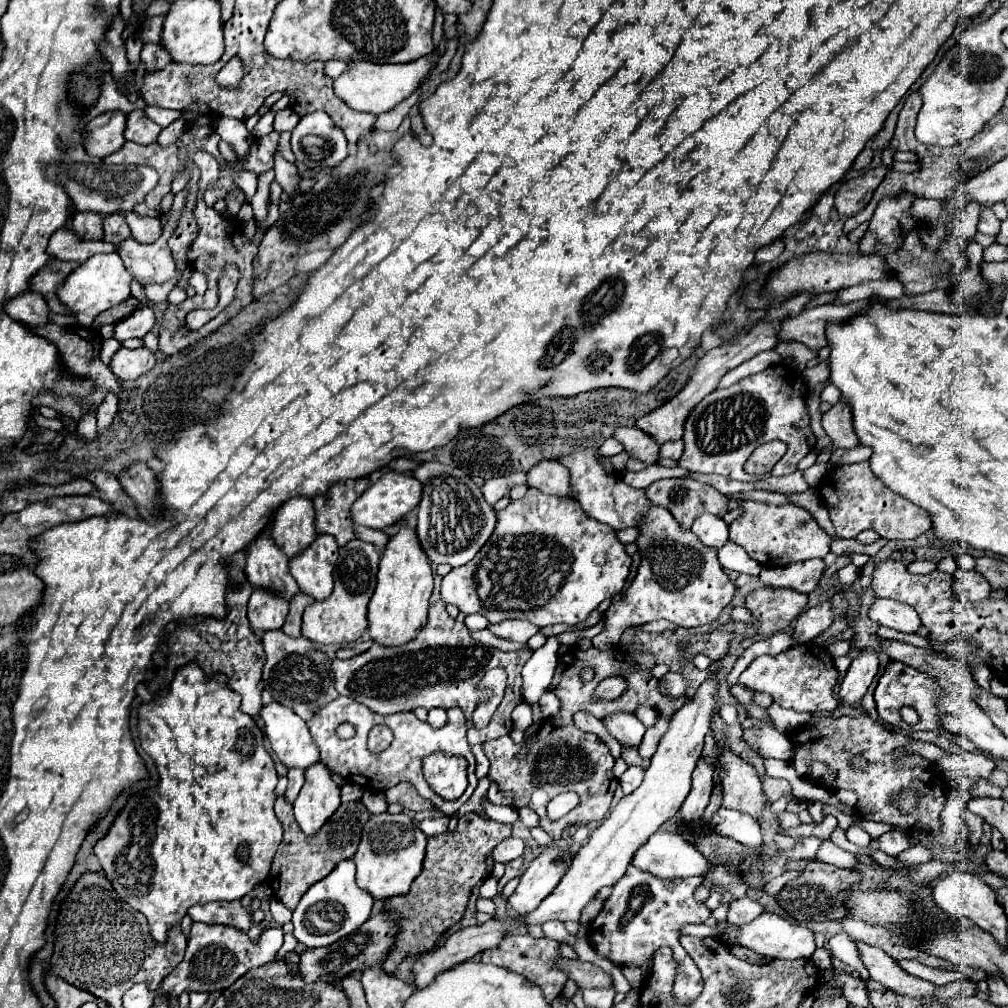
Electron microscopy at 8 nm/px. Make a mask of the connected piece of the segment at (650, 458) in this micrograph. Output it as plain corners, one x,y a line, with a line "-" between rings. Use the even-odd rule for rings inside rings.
619,426
613,438
625,446
625,452
631,458
643,460
647,464
653,464
659,458
659,444
653,440
653,436
637,430
635,426

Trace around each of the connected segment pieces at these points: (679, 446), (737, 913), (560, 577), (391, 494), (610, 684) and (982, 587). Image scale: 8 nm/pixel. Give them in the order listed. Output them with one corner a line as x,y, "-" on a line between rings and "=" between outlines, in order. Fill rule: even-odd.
673,440
673,442
665,442
661,446
661,456
665,458
673,458
673,460
679,460
683,454
683,442
681,440
=
739,898
739,900
733,900
729,904
729,924
749,924
751,920
755,920
757,916
761,916
765,912
765,908
761,904
757,904
755,900
751,898
=
529,488
521,500
513,500
497,514
497,528
489,538
489,544
485,544
485,548
481,548
469,564
453,568
447,576
443,576
441,598
443,602
457,606
461,614
481,614
491,624
505,620
529,620
539,628
557,622
575,626
587,620
603,600
611,600
615,594
623,592
631,562
633,558
625,552
625,544
617,538
617,532
607,524
589,520
581,512
577,500
-
503,572
511,574
511,584
503,584
=
385,472
377,482
373,482
351,506
351,520
353,524
383,530
395,522
399,522
407,512
417,508
421,500
421,484
411,474
399,472
=
611,676
611,678
605,678
599,682
597,690
595,690
595,696
597,698
607,698
607,700
615,700
619,698
623,692
625,692
627,684
625,684
625,678
621,676
=
959,568
953,576
955,576
953,590
955,590
957,598
961,598
963,602
977,602
977,600
989,598
991,584
979,572

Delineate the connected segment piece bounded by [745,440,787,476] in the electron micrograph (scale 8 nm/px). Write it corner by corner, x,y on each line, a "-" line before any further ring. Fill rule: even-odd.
775,440
775,442
767,442
767,444
761,444
751,456
749,460
745,462
745,468
748,474
751,475
764,475
773,468
773,464
777,460
781,460
781,456
787,452
785,444

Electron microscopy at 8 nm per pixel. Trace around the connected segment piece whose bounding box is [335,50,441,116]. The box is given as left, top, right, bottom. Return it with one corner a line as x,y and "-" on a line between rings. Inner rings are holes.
435,50
433,54
419,58
415,62
407,62
407,64
373,64
373,62
349,62
349,70
345,74
341,74
335,80
335,90
337,96
343,96
343,100
359,112
371,112
371,114
383,114
393,110
395,106
399,106
405,98
409,98
413,92
419,90
421,82
429,76
429,72
435,68
437,58
439,58
439,50

